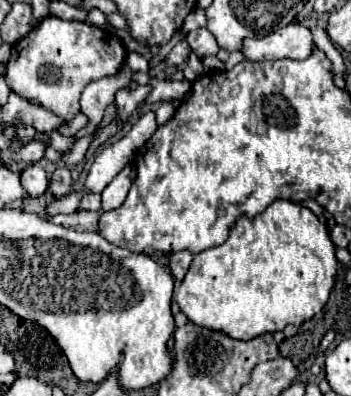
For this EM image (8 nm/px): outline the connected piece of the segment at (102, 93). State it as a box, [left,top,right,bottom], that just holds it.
[76,65,132,140]

